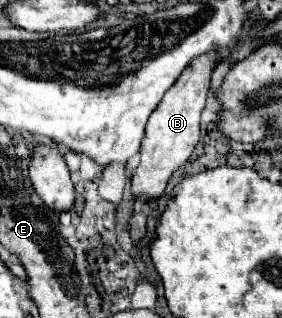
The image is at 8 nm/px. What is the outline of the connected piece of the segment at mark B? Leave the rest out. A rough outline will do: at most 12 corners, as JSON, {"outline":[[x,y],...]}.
{"outline":[[213,55],[197,57],[147,121],[133,199],[157,201],[199,141]]}

